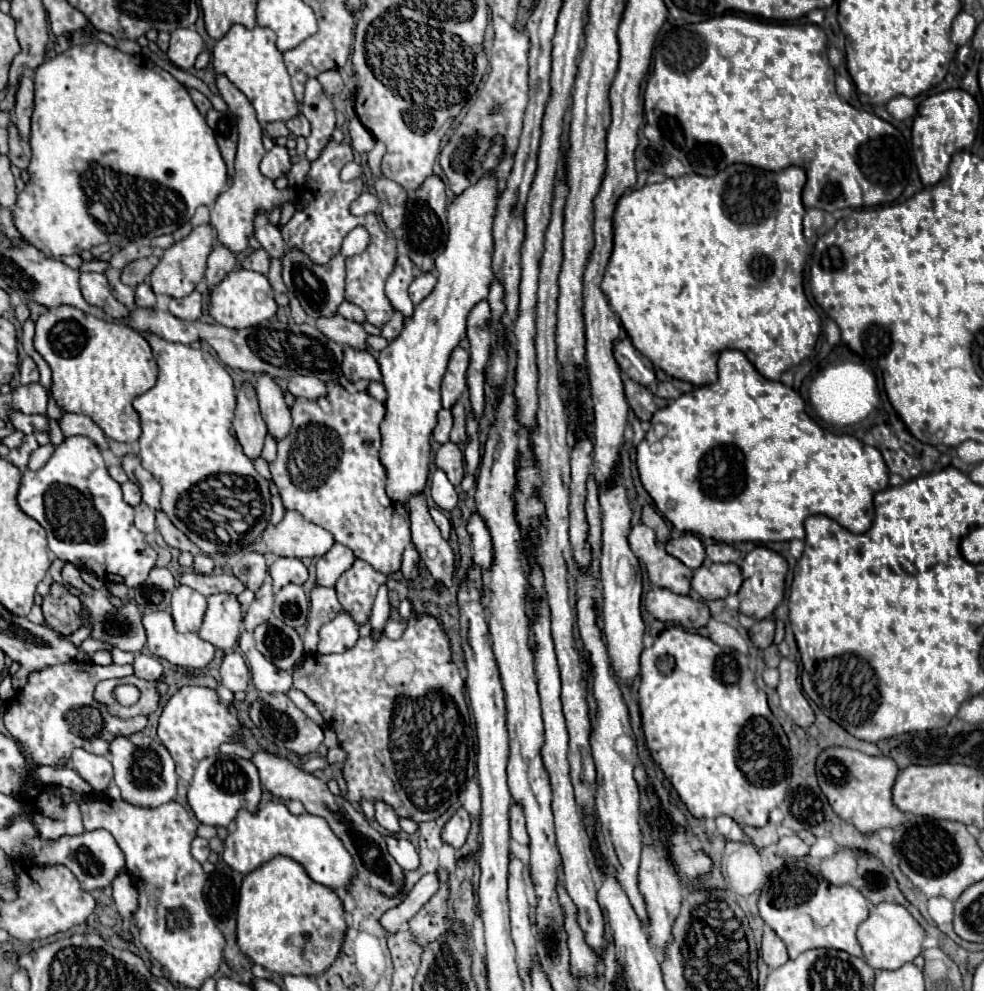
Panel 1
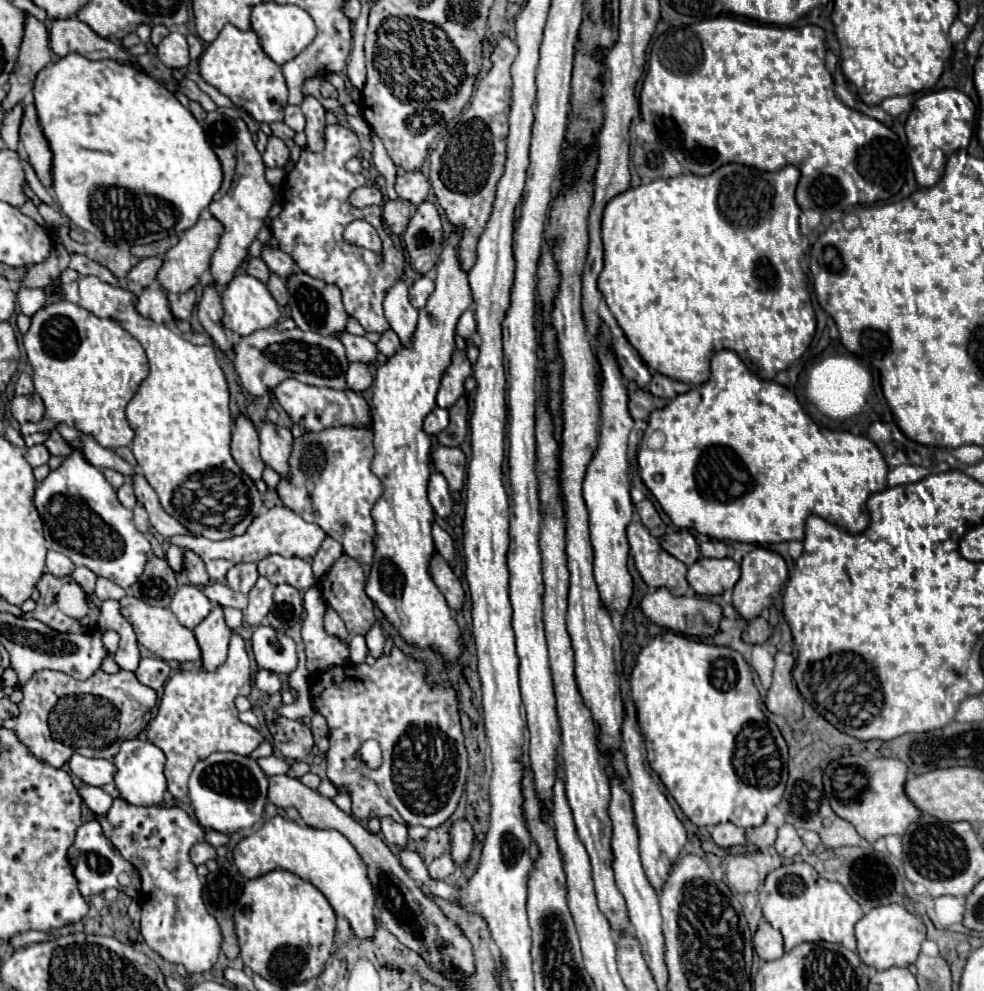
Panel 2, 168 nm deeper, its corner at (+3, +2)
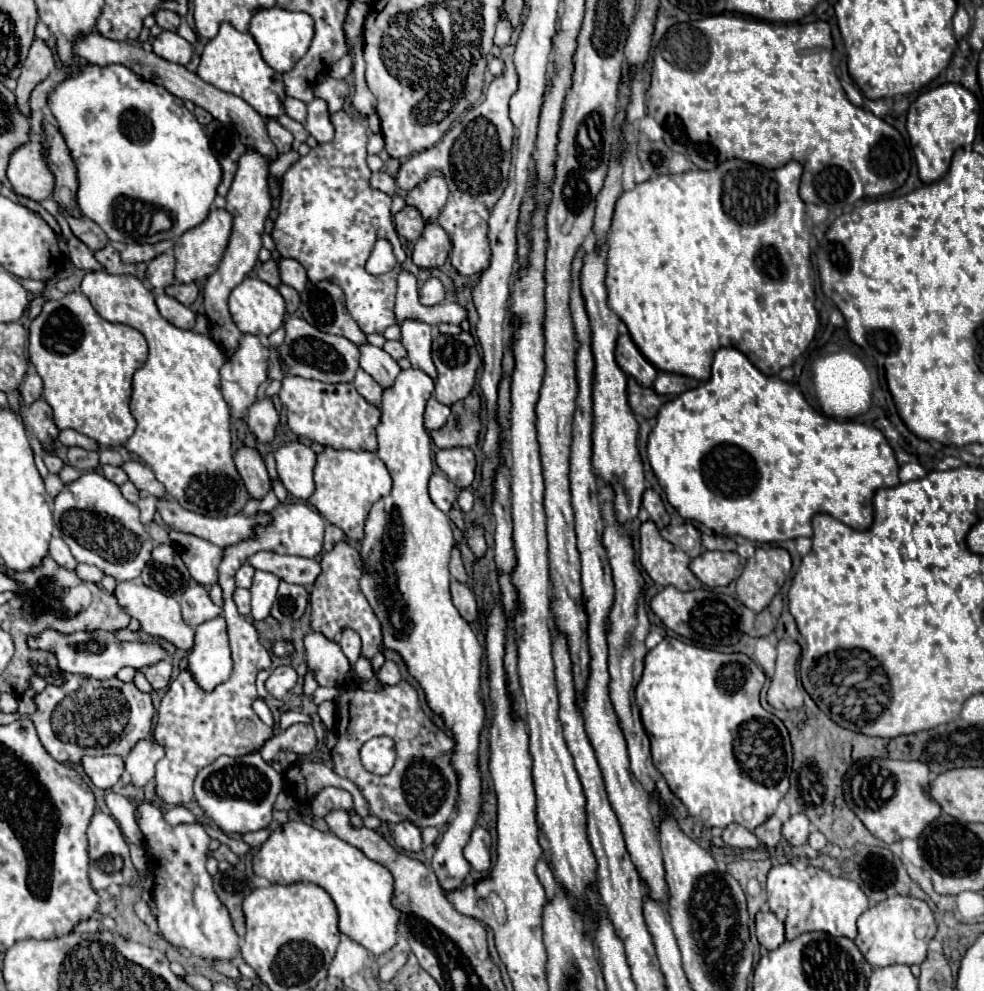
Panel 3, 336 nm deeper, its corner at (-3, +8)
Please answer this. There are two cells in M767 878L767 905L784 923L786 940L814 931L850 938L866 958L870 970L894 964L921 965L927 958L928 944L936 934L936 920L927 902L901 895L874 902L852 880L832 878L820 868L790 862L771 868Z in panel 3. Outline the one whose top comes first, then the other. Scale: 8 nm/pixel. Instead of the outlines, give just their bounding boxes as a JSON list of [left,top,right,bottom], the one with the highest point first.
[[766,864,869,940],[854,896,936,970]]

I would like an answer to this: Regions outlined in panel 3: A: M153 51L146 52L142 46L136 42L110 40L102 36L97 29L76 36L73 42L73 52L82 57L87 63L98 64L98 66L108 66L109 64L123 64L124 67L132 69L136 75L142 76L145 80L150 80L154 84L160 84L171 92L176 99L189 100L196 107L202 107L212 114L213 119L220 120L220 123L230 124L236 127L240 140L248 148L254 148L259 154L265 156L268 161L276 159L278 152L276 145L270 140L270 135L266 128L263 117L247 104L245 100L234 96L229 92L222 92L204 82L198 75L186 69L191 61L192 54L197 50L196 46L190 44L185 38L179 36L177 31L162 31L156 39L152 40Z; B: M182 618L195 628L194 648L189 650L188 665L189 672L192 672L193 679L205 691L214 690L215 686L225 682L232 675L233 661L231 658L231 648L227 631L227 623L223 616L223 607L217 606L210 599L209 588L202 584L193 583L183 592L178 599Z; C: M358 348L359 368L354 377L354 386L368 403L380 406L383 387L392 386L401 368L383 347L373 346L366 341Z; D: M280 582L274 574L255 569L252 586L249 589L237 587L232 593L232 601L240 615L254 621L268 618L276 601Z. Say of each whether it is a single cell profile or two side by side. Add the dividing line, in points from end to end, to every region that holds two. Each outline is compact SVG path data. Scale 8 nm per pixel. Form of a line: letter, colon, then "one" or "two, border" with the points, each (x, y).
A: two, border (152, 51), (169, 61), (185, 66)
B: two, border (222, 613), (200, 623), (195, 629)
C: two, border (359, 367), (371, 376), (383, 386)
D: two, border (249, 589), (250, 603), (250, 617)

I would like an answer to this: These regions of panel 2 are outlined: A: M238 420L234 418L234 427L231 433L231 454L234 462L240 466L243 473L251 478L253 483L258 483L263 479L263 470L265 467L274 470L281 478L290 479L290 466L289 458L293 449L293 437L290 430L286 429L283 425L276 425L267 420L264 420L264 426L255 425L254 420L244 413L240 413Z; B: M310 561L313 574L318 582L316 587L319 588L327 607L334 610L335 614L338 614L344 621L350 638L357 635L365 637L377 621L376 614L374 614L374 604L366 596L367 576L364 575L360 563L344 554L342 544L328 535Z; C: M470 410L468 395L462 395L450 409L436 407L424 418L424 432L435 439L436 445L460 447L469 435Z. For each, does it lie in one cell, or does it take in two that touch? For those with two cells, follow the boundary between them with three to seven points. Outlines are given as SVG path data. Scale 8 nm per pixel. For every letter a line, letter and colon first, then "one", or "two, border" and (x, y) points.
A: two, border (258, 426), (259, 456), (265, 466)
B: two, border (342, 552), (329, 567), (317, 581)
C: two, border (448, 409), (447, 425), (435, 438)

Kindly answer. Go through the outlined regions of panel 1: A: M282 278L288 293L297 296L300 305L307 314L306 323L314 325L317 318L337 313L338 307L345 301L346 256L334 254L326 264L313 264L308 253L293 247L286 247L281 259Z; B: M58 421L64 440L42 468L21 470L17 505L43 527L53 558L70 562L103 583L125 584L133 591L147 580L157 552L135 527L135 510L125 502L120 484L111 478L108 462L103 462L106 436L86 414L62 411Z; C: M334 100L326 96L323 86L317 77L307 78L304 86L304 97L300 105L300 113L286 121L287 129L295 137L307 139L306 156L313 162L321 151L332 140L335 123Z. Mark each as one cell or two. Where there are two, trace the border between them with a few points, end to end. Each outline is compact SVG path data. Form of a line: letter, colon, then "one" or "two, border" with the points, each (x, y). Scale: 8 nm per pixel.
A: one
B: two, border (64, 437), (69, 435), (86, 435), (103, 451)
C: two, border (301, 112), (310, 125), (310, 134), (307, 138)

